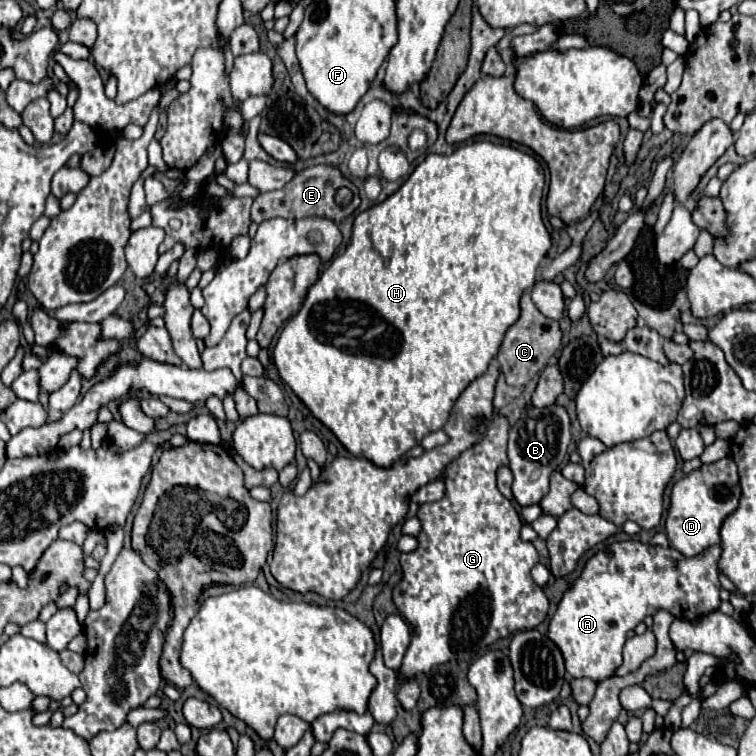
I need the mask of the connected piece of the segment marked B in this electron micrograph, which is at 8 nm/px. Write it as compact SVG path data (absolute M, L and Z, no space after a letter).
M554 403L550 407L530 407L510 429L508 459L510 459L510 469L514 473L512 493L518 505L538 503L548 493L548 477L552 471L560 467L560 463L566 457L566 449L572 441L570 427L572 425L568 411L562 405Z

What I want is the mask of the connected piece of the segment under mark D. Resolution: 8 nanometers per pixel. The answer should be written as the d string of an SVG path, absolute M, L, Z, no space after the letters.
M724 457L716 463L702 465L690 475L674 483L670 493L670 509L666 515L666 535L672 547L682 555L694 557L704 549L720 543L720 523L738 507L740 485L736 463Z

